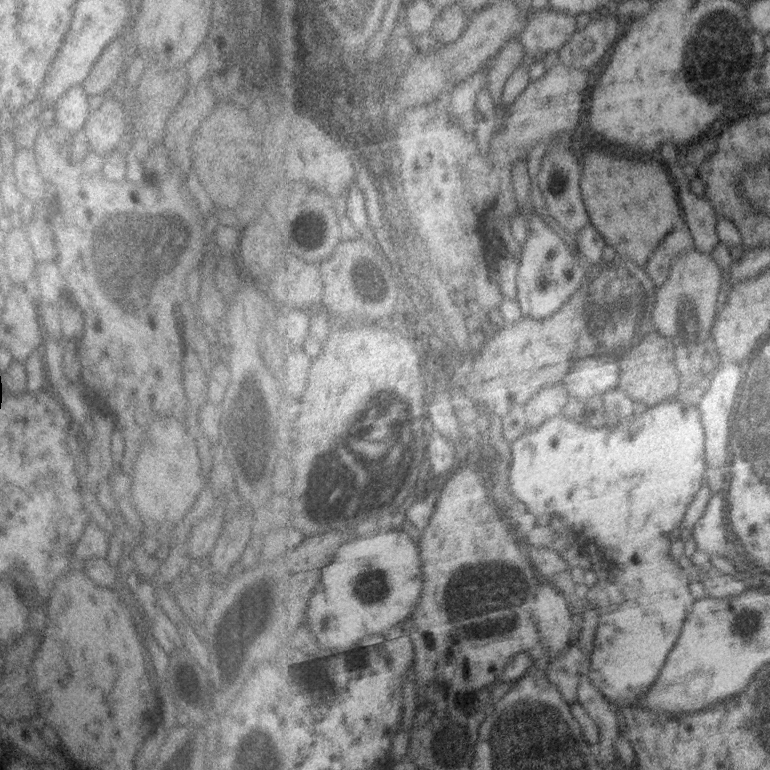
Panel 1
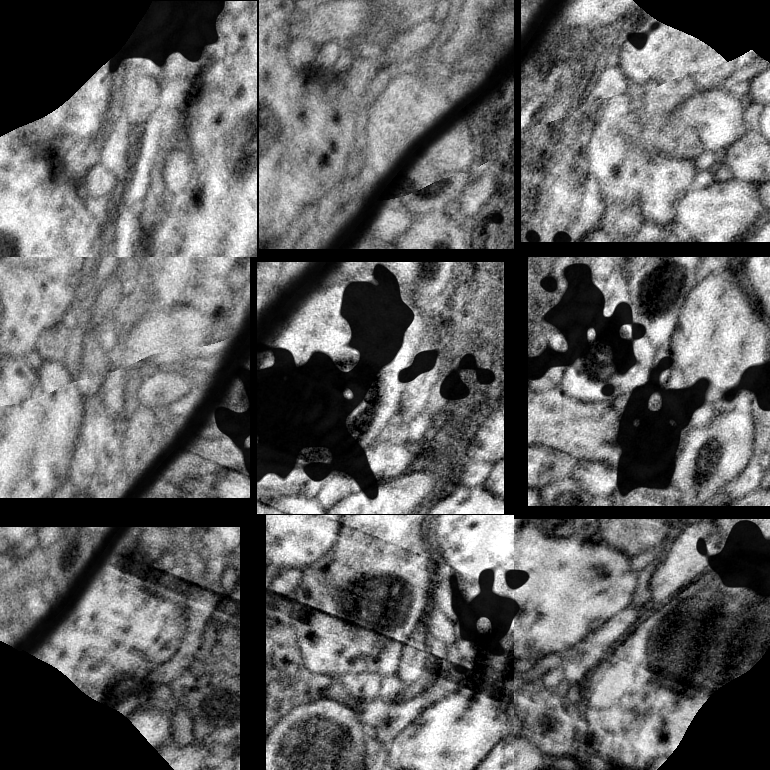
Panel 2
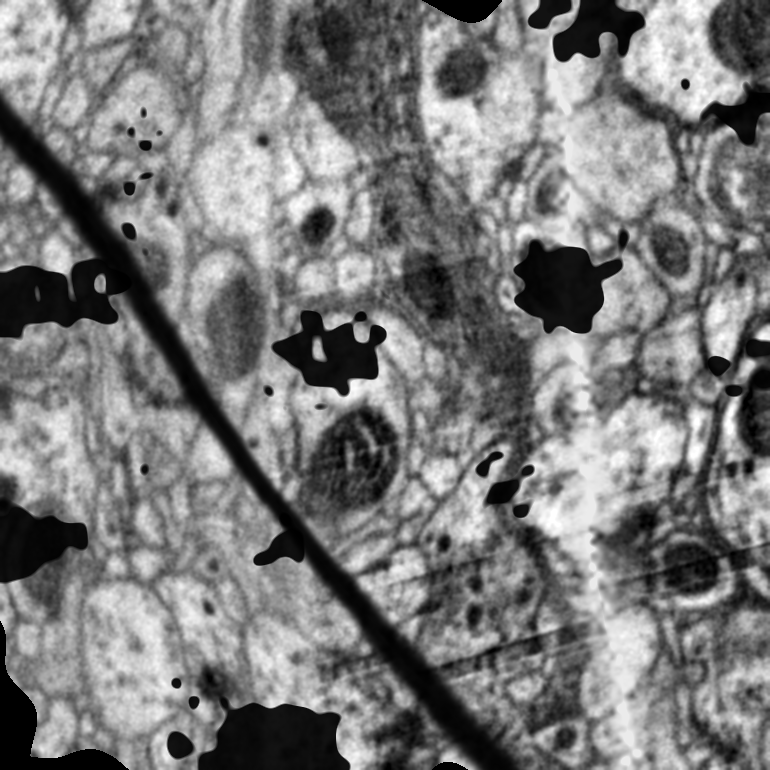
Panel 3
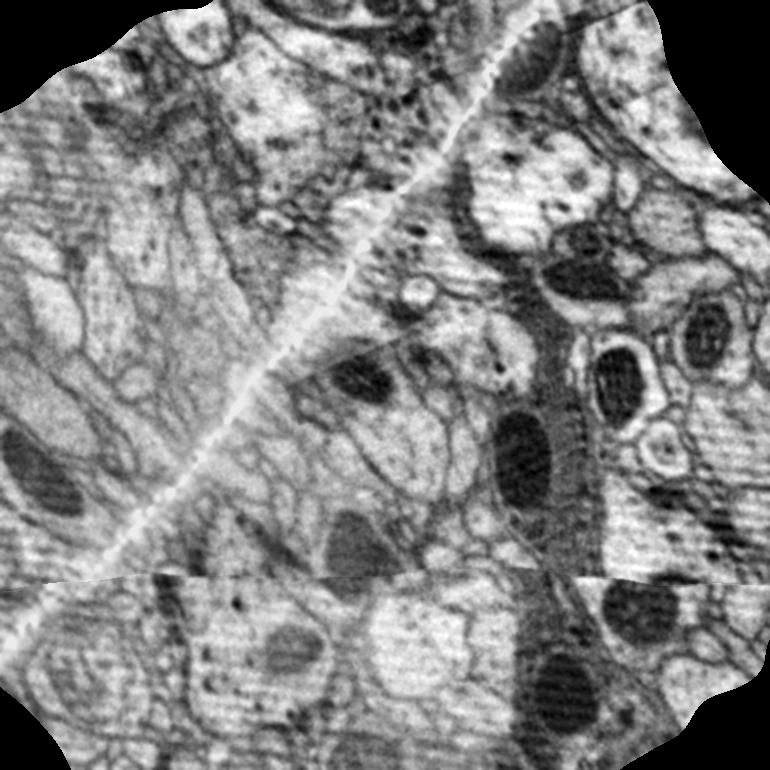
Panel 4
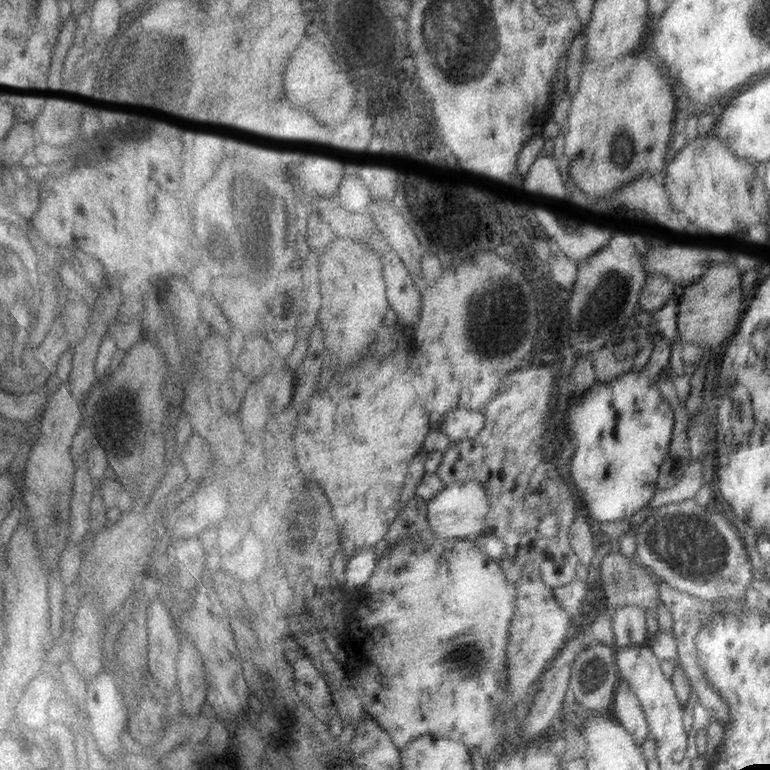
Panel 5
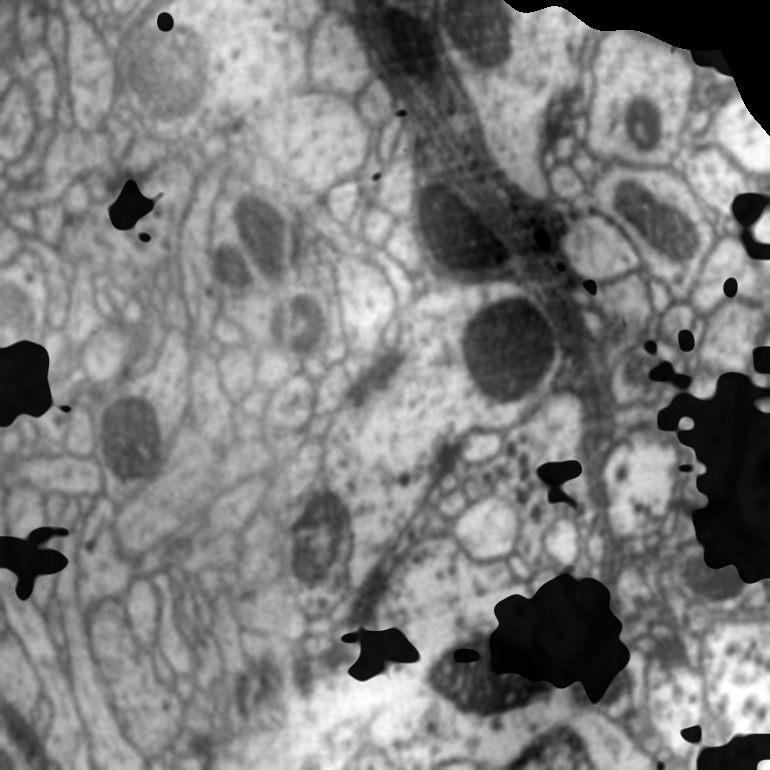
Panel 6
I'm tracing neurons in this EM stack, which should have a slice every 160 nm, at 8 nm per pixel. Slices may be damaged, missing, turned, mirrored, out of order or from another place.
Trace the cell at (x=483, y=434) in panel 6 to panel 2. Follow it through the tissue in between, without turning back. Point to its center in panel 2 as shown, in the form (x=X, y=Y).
(x=389, y=462)

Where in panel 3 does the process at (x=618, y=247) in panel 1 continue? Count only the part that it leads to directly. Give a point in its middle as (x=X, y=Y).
(x=628, y=156)

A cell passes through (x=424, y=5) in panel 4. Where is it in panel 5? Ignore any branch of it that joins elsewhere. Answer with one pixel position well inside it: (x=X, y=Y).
(x=641, y=669)

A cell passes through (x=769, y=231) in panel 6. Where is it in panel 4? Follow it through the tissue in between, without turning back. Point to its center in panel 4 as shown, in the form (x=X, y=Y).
(x=730, y=233)

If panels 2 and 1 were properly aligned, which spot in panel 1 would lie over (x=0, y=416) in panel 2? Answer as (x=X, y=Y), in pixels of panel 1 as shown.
(x=78, y=655)

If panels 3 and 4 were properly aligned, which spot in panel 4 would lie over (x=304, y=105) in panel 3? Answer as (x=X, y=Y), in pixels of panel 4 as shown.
(x=488, y=674)

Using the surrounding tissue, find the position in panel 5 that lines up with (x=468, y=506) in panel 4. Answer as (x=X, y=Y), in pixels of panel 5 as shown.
(x=363, y=217)

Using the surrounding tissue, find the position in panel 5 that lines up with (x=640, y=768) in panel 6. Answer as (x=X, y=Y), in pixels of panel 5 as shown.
(x=628, y=749)

